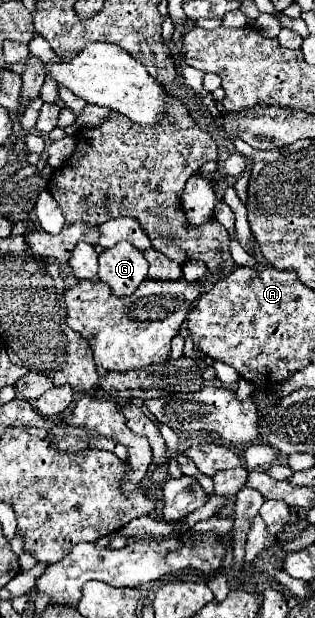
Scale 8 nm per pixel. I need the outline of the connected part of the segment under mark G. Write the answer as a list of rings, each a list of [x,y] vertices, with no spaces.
[[[117,243],[99,255],[99,279],[111,287],[115,295],[131,295],[147,277],[147,261],[139,249],[131,243]]]

